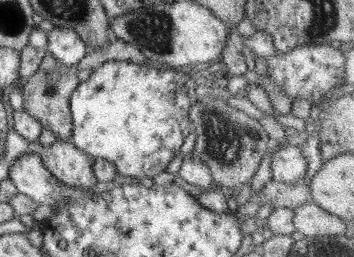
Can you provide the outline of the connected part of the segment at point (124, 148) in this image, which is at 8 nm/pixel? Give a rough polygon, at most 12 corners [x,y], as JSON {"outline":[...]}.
{"outline":[[126,60],[72,92],[70,140],[153,178],[191,133],[196,77]]}

